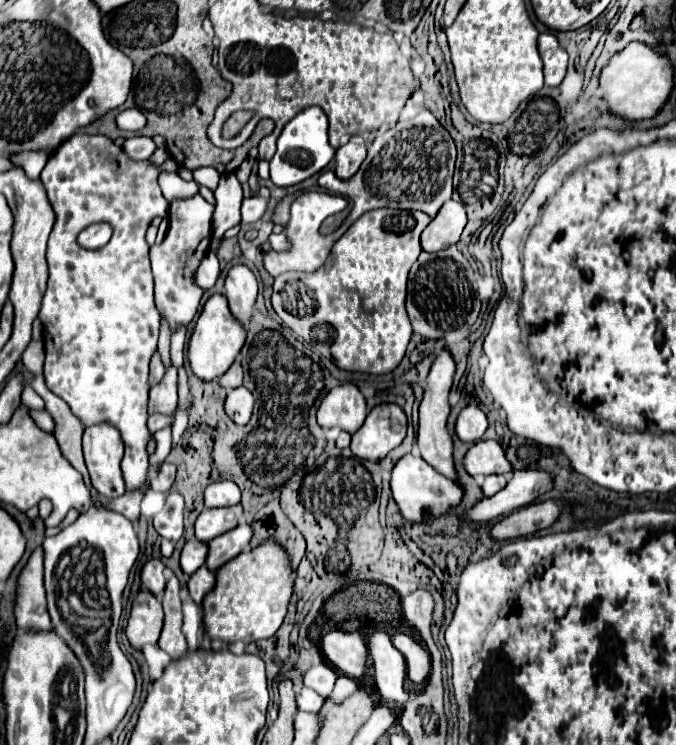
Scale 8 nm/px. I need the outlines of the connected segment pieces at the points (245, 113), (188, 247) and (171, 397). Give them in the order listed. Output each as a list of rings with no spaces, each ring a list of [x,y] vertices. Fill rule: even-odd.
[[[241,110],[235,112],[230,116],[230,118],[225,122],[222,128],[222,136],[226,139],[230,139],[237,135],[245,124],[252,117],[252,112],[248,110]]]
[[[200,194],[188,200],[174,200],[168,212],[170,228],[168,228],[166,238],[162,240],[162,244],[154,244],[150,248],[156,308],[160,316],[168,322],[172,332],[192,322],[192,318],[198,312],[200,300],[204,296],[204,290],[196,284],[196,270],[200,262],[206,258],[208,248],[210,248],[212,212],[214,212],[214,206],[208,204]]]
[[[171,364],[158,386],[150,388],[150,414],[172,416],[178,403],[178,370]]]

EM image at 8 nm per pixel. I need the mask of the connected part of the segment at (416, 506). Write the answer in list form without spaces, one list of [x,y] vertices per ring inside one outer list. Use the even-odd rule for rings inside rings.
[[[418,452],[416,454],[406,454],[404,458],[398,460],[398,464],[392,470],[390,486],[392,486],[392,496],[394,496],[394,500],[400,508],[400,514],[412,524],[420,524],[420,522],[428,520],[428,506],[430,504],[440,504],[444,510],[450,510],[450,508],[456,508],[464,498],[462,488],[458,484],[454,484],[452,480],[446,480],[434,468],[430,468],[418,456]]]

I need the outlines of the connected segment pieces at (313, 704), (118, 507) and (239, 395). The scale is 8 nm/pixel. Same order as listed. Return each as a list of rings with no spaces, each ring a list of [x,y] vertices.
[[[302,688],[298,694],[296,694],[296,704],[298,704],[298,710],[304,710],[304,712],[318,712],[324,704],[324,698],[318,696],[314,690],[310,688]]]
[[[132,490],[132,492],[126,492],[120,498],[104,498],[100,496],[100,500],[104,500],[104,504],[114,510],[114,512],[120,512],[122,516],[126,516],[130,522],[136,524],[136,520],[140,518],[140,504],[144,498],[144,492],[142,490]]]
[[[240,386],[232,390],[226,398],[226,414],[240,426],[248,424],[252,418],[252,408],[254,408],[254,396],[248,388]]]

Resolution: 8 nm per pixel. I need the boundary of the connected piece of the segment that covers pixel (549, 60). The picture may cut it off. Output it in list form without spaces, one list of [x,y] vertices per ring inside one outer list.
[[[548,32],[538,36],[538,50],[544,62],[544,84],[558,86],[566,76],[566,66],[568,66],[566,50],[558,44],[556,36]]]

